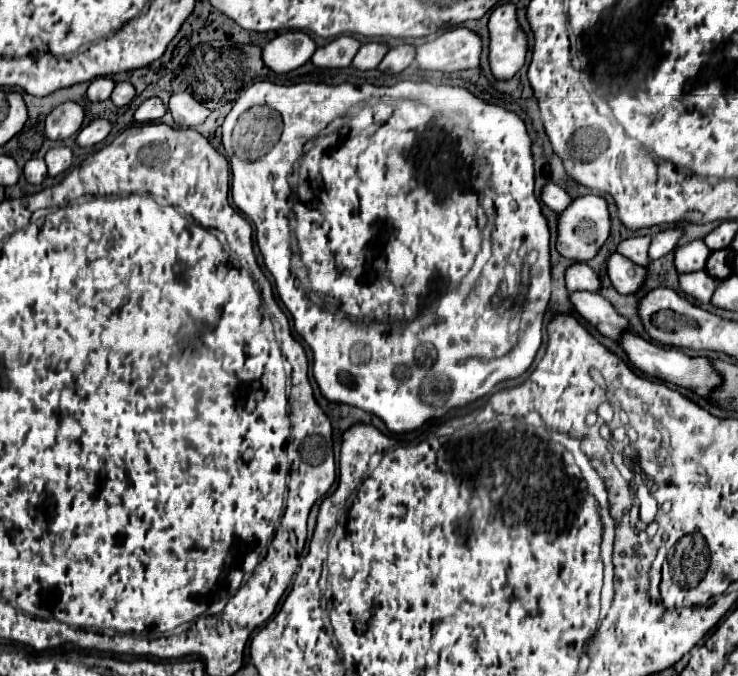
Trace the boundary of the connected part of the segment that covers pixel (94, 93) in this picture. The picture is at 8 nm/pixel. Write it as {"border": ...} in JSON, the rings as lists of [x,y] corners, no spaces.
{"border":[[[100,77],[100,79],[94,79],[88,87],[88,101],[90,103],[100,103],[100,101],[106,101],[110,99],[110,93],[114,89],[114,81],[110,77]]]}

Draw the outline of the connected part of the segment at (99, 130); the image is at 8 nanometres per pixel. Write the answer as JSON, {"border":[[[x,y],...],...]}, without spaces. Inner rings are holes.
{"border":[[[94,119],[90,125],[86,125],[80,133],[78,133],[78,137],[76,137],[76,143],[80,145],[80,147],[92,147],[92,145],[96,145],[96,143],[100,143],[102,139],[106,139],[106,135],[110,133],[110,121],[106,121],[106,119]]]}

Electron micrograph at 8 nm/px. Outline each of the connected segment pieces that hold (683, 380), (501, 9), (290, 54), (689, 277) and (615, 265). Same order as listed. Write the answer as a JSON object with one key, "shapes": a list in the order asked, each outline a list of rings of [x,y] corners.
{"shapes":[[[[622,331],[620,337],[618,337],[618,345],[624,349],[624,353],[628,355],[630,363],[636,369],[644,371],[646,375],[652,375],[652,377],[676,383],[680,387],[688,387],[688,389],[696,391],[702,397],[708,397],[710,389],[720,385],[720,375],[716,375],[714,367],[708,363],[706,357],[690,357],[690,355],[682,353],[680,349],[660,349],[654,343],[642,339],[640,335],[636,335],[632,331]]],[[[498,5],[488,21],[490,71],[498,81],[510,81],[526,59],[526,37],[516,23],[516,5]]],[[[282,33],[264,45],[262,61],[274,73],[290,73],[304,65],[314,51],[316,43],[306,33]]],[[[696,271],[696,273],[682,273],[680,275],[680,289],[692,297],[698,303],[708,303],[712,297],[712,291],[716,289],[716,279],[708,277],[706,271]]],[[[610,253],[606,259],[606,271],[608,277],[612,281],[612,285],[616,287],[618,293],[636,293],[638,287],[644,281],[644,267],[624,259],[620,253]]]]}

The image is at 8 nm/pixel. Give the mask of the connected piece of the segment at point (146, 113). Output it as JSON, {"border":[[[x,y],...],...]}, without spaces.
{"border":[[[152,97],[152,99],[146,99],[134,113],[134,119],[138,123],[152,123],[152,121],[160,121],[166,113],[166,107],[162,103],[162,99],[158,97]]]}

